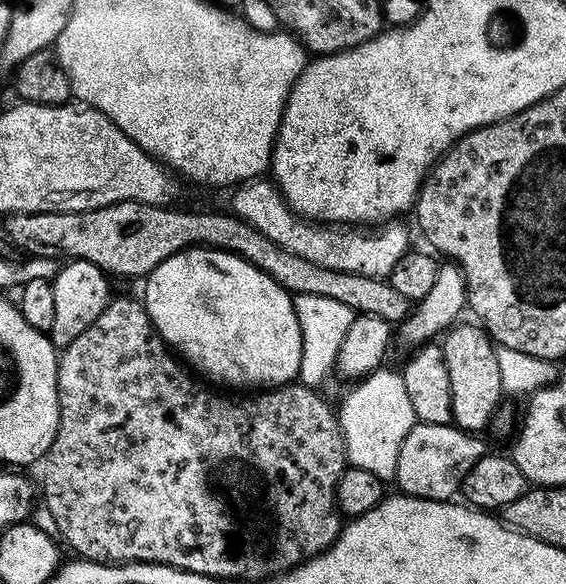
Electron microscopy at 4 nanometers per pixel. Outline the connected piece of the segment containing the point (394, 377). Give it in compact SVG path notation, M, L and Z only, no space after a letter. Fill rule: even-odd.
M383 367L361 378L349 386L342 406L337 406L338 425L342 428L347 462L370 471L383 481L393 480L396 469L396 457L404 435L412 431L416 423L408 391L404 391L404 379L401 372L394 373L389 367Z

